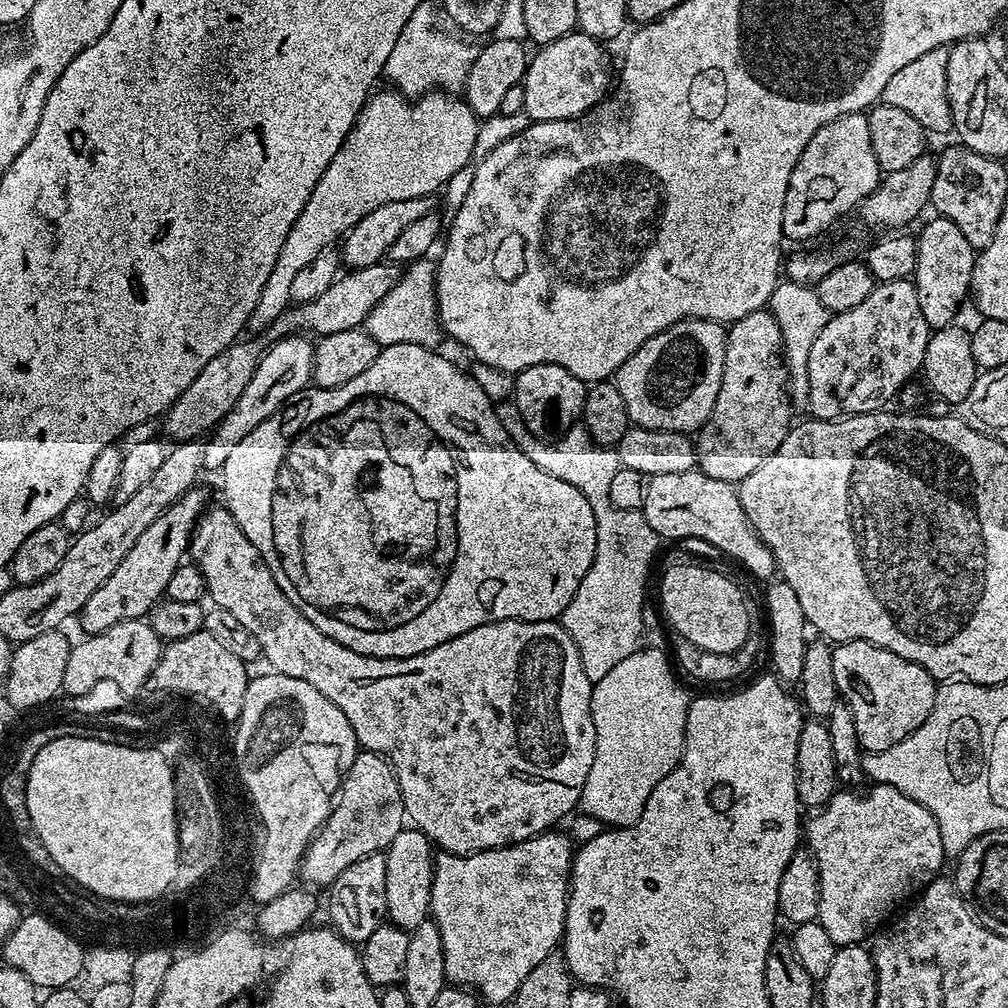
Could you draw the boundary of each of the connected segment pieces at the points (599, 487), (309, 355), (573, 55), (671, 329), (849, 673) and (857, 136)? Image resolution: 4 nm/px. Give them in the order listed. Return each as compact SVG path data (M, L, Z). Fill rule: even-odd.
M512 402L499 405L496 413L509 438L516 443L518 450L522 450L522 454L526 454L526 458L530 458L530 462L534 462L534 466L538 466L538 470L546 470L546 474L554 474L554 478L570 482L570 486L574 486L574 490L578 490L578 494L582 494L594 510L594 562L590 570L586 570L586 578L582 578L582 586L578 586L570 606L566 606L562 623L578 646L586 678L594 682L606 678L606 674L610 674L622 658L630 658L630 654L641 647L642 612L646 605L644 587L648 584L652 559L662 545L661 537L657 536L650 522L646 522L643 511L618 510L618 506L610 502L610 481L621 468L615 447L594 443L583 426L571 428L555 442L539 440L528 431Z
M293 334L277 339L275 343L276 345L269 352L267 349L261 355L250 382L246 382L246 390L242 390L242 398L238 398L238 402L234 402L234 406L216 425L214 429L216 440L207 441L204 444L205 465L223 465L230 450L234 446L238 446L238 442L242 442L242 438L246 438L246 434L250 434L250 430L262 426L262 422L266 422L266 418L281 411L285 407L283 404L295 392L303 393L309 387L307 384L310 384L312 380L312 363L314 362L313 341L307 335Z
M574 30L570 34L566 34L562 38L558 38L554 42L537 47L535 51L531 53L528 69L524 71L524 78L522 81L522 92L524 88L524 104L522 104L522 111L528 115L529 121L535 122L538 120L575 120L583 117L585 114L592 111L601 100L605 99L610 92L610 84L608 88L608 52L601 41L596 40L593 36L587 36L586 33L579 30Z
M685 318L671 324L666 330L654 334L614 374L614 383L622 402L626 402L626 414L635 427L667 432L695 433L712 417L714 402L722 386L722 370L726 362L728 334L725 325L718 320Z
M846 640L832 648L834 682L852 712L861 749L881 752L902 742L930 718L937 681L922 666L865 640Z
M851 112L831 120L822 126L810 138L806 150L798 158L794 170L790 174L790 182L786 190L786 202L782 206L783 235L792 240L808 240L819 232L824 232L835 220L843 218L847 212L855 213L864 199L875 190L882 179L878 166L878 158L874 156L874 146L870 140L870 126L864 112Z

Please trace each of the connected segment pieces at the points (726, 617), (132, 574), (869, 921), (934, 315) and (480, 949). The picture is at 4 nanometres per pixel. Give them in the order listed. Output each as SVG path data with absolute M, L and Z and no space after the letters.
M676 564L664 572L660 580L662 616L681 640L694 642L702 650L726 654L741 648L750 638L748 632L748 604L740 588L712 568L700 564Z
M192 487L189 492L179 496L162 515L154 518L154 522L150 522L150 526L142 530L142 535L138 542L134 542L130 554L126 554L126 558L118 562L118 570L114 570L114 574L106 578L101 588L90 594L78 613L78 621L85 628L85 633L105 632L118 622L147 617L167 593L170 578L174 578L174 570L178 570L185 559L192 535L210 504L207 490L200 487Z
M873 783L871 787L868 796L859 796L856 790L835 791L802 832L818 866L818 923L838 946L867 941L913 893L941 875L940 867L946 861L938 822L926 806L889 784Z
M936 216L918 232L916 242L918 262L914 283L918 290L918 306L926 318L929 329L945 328L957 319L956 311L960 308L964 296L969 295L972 286L972 271L976 265L977 253L966 242L966 237L954 222L944 216Z
M560 830L542 832L506 848L491 848L466 856L440 852L434 860L436 869L428 910L442 938L447 983L471 990L483 1003L484 1000L488 1004L504 1004L507 1000L509 1003L526 974L530 974L542 958L557 951L564 939L573 859L574 844L572 848L571 842Z

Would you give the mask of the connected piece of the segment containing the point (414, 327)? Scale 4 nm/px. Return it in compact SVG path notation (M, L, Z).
M405 271L400 281L382 298L374 310L370 310L366 321L366 331L379 342L385 344L417 344L423 348L439 349L442 325L436 310L436 277L431 271Z

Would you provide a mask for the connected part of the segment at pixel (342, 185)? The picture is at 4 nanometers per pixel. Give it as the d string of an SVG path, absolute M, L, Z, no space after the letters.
M399 90L380 91L373 91L368 97L364 109L356 119L356 125L344 139L338 154L334 154L330 166L326 166L302 214L298 214L298 218L292 223L290 234L274 262L274 270L270 270L270 278L266 278L262 286L260 303L256 304L252 311L253 321L267 321L269 318L281 316L289 307L290 285L294 283L298 270L312 264L314 258L318 258L332 243L335 245L344 233L350 231L366 214L370 214L370 210L386 206L386 202L402 202L402 198L431 197L432 192L438 191L447 180L454 179L468 163L473 163L473 152L481 121L463 99L443 90L425 92L424 95L415 98L409 98Z

